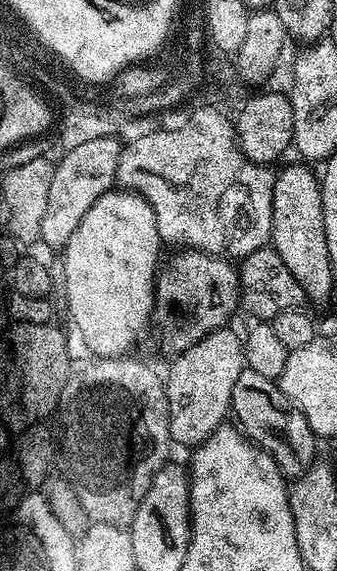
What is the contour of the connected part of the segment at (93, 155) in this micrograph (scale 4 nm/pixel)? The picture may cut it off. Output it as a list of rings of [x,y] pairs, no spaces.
[[[114,135],[99,137],[97,141],[88,141],[77,149],[66,152],[60,163],[54,164],[49,185],[49,201],[43,218],[42,242],[51,247],[66,248],[74,233],[86,217],[87,210],[96,199],[112,190],[119,169],[121,143]]]

